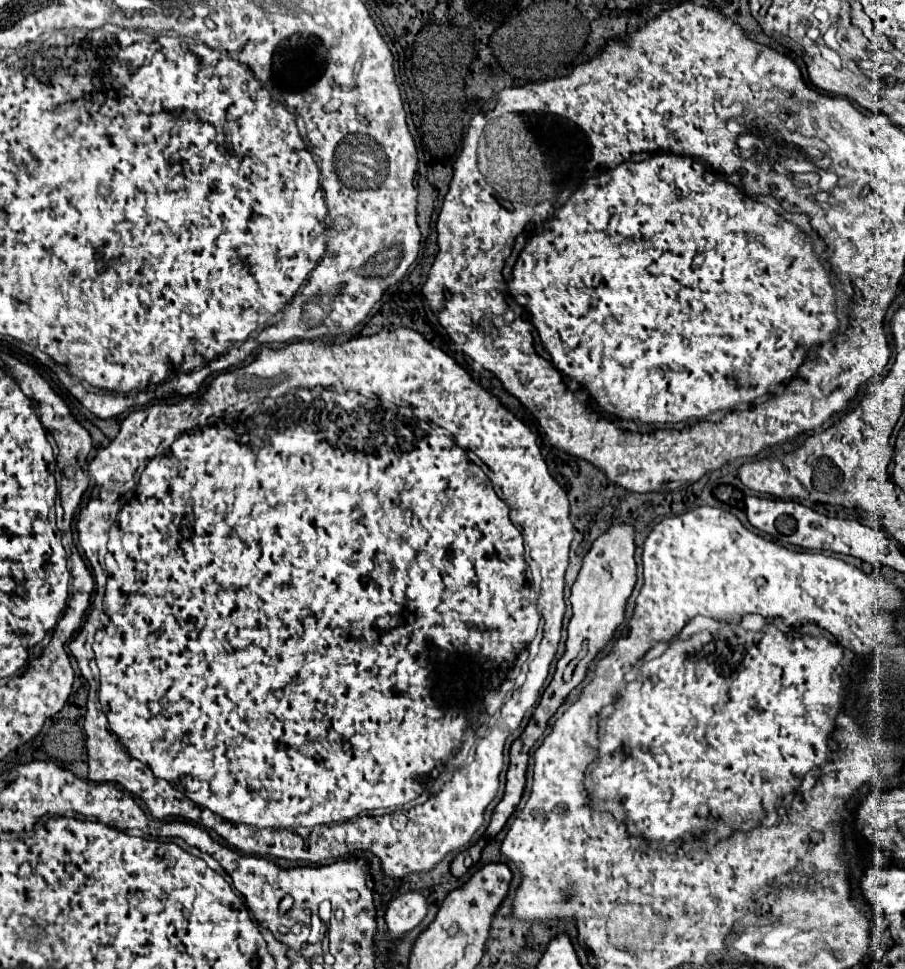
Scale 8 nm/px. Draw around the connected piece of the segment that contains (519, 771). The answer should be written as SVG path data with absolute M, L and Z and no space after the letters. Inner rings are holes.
M613 525L609 527L607 533L603 533L599 539L595 539L591 551L583 559L583 567L577 575L577 581L571 587L571 605L573 605L573 615L567 625L567 641L565 641L565 653L557 661L557 669L553 675L553 681L549 687L543 691L539 705L535 707L525 731L521 733L519 741L513 741L511 745L511 761L509 761L509 771L507 771L507 787L505 787L505 797L493 811L493 819L487 827L487 833L495 837L509 815L515 811L519 805L519 799L523 795L525 787L525 773L529 765L529 751L537 743L537 739L545 733L549 719L555 715L555 711L563 705L567 695L585 679L589 663L603 651L603 647L613 639L615 629L623 623L625 619L625 605L627 599L633 591L635 585L635 543L633 543L633 527L631 525Z

